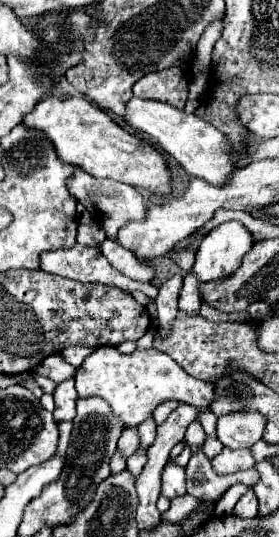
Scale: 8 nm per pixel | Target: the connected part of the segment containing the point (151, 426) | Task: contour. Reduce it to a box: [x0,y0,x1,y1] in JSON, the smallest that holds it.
[138,418,156,450]

